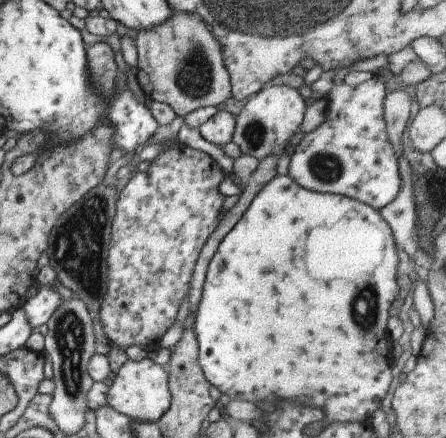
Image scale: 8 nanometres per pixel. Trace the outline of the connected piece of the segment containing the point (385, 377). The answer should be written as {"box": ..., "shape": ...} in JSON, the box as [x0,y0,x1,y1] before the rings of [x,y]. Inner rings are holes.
{"box":[194,175,400,422],"shape":[[[289,175],[274,177],[260,192],[257,193],[257,197],[253,200],[253,203],[248,207],[244,217],[240,219],[240,222],[224,237],[224,240],[220,243],[216,254],[212,257],[210,264],[207,268],[207,275],[205,278],[202,300],[198,305],[198,311],[196,311],[196,318],[194,321],[194,331],[196,331],[196,343],[198,343],[199,351],[199,365],[202,369],[203,375],[206,380],[214,387],[220,390],[221,394],[224,394],[230,398],[230,400],[248,401],[253,404],[268,403],[268,402],[293,402],[294,404],[304,403],[310,408],[321,410],[331,421],[338,422],[368,422],[374,412],[381,407],[382,400],[385,398],[391,383],[393,382],[392,375],[392,358],[391,351],[393,350],[392,337],[389,335],[387,329],[388,317],[390,317],[390,307],[399,294],[399,287],[397,278],[398,267],[400,259],[398,258],[399,249],[395,245],[395,238],[392,234],[391,228],[388,223],[381,217],[380,211],[373,209],[370,205],[365,205],[360,201],[351,199],[350,197],[341,194],[322,194],[311,190],[303,189],[299,187]],[[312,363],[316,365],[316,373],[312,373]]]}

